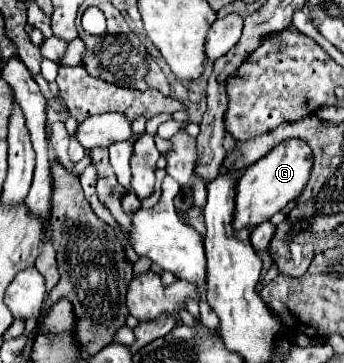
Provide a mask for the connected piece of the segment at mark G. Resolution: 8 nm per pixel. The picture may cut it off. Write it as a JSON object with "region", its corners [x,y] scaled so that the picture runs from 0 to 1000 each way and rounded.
{"region":[[[831,383],[814,399],[802,399],[779,427],[721,455],[686,510],[680,625],[744,625],[762,609],[785,603],[797,587],[820,581],[837,559],[860,554],[866,532],[878,532],[878,515],[890,515],[890,499],[901,493],[907,449],[907,410],[878,383]]]}

